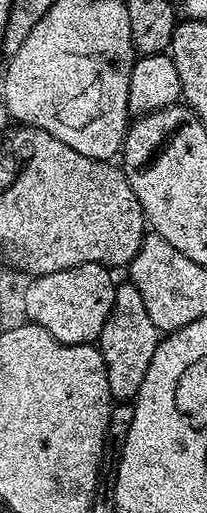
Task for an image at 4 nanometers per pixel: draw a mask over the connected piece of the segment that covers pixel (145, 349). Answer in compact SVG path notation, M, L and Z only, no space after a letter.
M130 283L116 284L113 307L97 342L109 375L109 391L116 402L134 402L160 340L160 331L153 327L153 319L149 319L149 310L145 307L145 299L141 299L141 291L137 291L137 287Z

